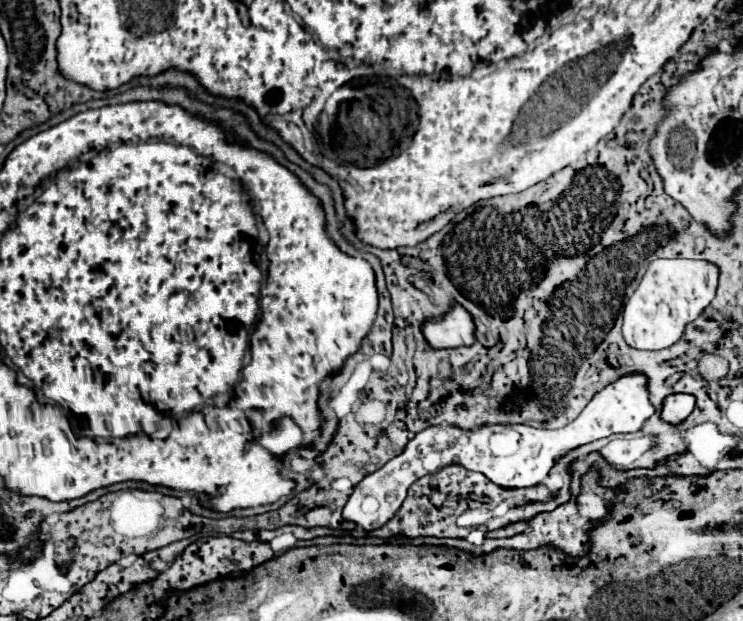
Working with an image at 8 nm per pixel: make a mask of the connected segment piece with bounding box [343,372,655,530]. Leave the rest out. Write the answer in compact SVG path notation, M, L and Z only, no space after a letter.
M631 372L599 390L585 406L585 410L577 416L577 420L559 430L539 430L525 424L483 424L475 430L465 430L453 424L429 426L417 432L399 456L391 458L383 468L365 476L355 486L349 502L343 508L343 518L357 522L365 530L379 528L395 516L407 496L409 486L417 478L429 472L435 474L441 468L453 464L461 464L467 470L481 472L493 484L503 488L537 486L551 470L557 456L575 446L607 438L611 434L637 432L653 412L655 408L649 402L647 376L643 372Z

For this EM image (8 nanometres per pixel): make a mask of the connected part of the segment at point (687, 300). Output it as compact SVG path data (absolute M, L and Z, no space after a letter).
M653 260L633 296L625 304L625 322L623 322L623 338L629 346L639 350L661 350L675 344L685 330L685 324L693 322L707 304L715 298L719 282L719 268L707 260Z

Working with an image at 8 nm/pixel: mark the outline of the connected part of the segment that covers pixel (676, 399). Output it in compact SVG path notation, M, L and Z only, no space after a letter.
M683 392L681 394L669 394L663 400L663 408L661 408L659 416L663 422L677 426L689 418L693 408L695 408L695 396L693 394L683 394Z

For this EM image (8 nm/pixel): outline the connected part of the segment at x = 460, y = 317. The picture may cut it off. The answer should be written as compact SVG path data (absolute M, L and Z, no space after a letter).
M453 302L449 312L441 314L439 318L425 320L421 324L421 332L433 350L461 348L475 342L473 316L459 302Z

